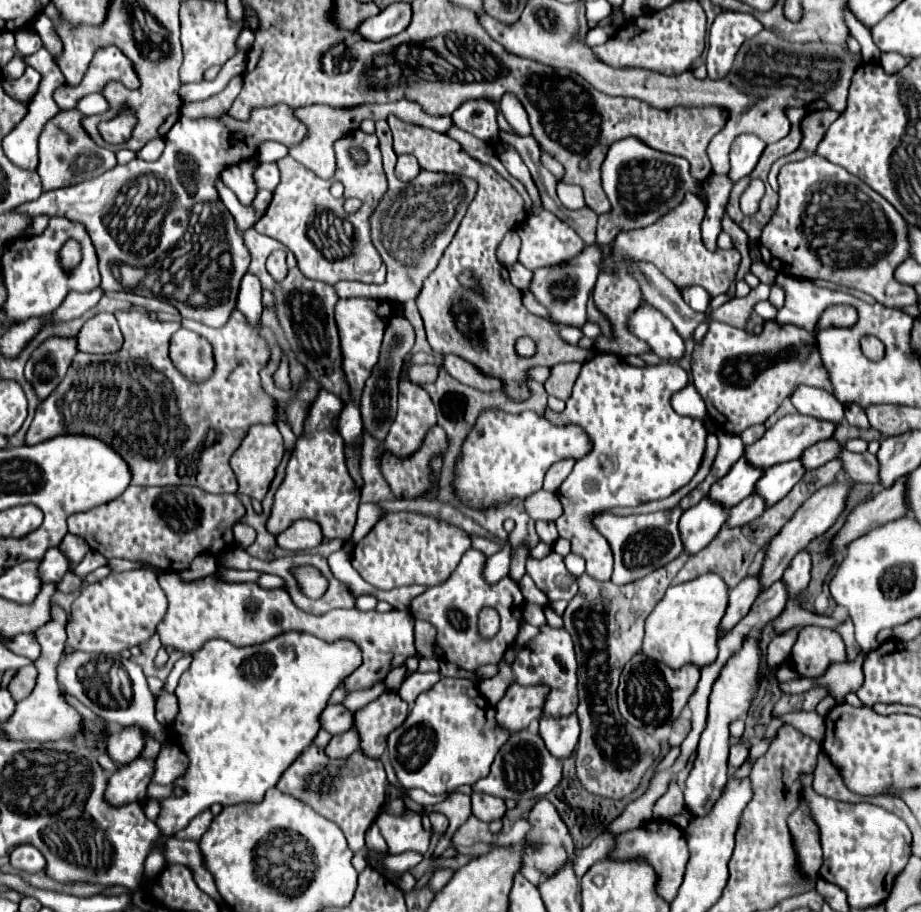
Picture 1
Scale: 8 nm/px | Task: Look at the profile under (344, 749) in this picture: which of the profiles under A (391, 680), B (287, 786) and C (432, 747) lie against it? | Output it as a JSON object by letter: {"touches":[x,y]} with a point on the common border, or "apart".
{"A":"apart","B":{"touches":[337,758]},"C":"apart"}

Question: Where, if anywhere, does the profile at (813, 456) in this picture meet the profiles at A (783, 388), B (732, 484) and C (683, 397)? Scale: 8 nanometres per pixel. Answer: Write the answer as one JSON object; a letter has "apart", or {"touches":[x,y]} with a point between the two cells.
{"A":"apart","B":"apart","C":"apart"}

